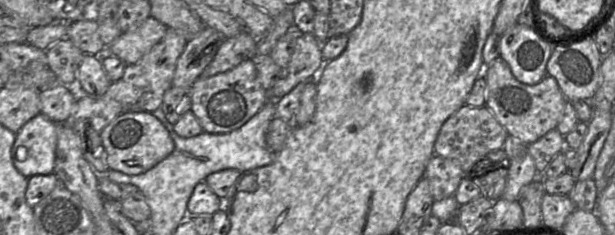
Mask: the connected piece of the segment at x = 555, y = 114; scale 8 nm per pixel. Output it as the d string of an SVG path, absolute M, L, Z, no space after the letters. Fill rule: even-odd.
M500 56L485 66L487 83L486 107L493 113L508 135L518 138L529 145L534 143L550 130L556 129L567 99L561 92L555 78L548 74L535 85L519 82Z

